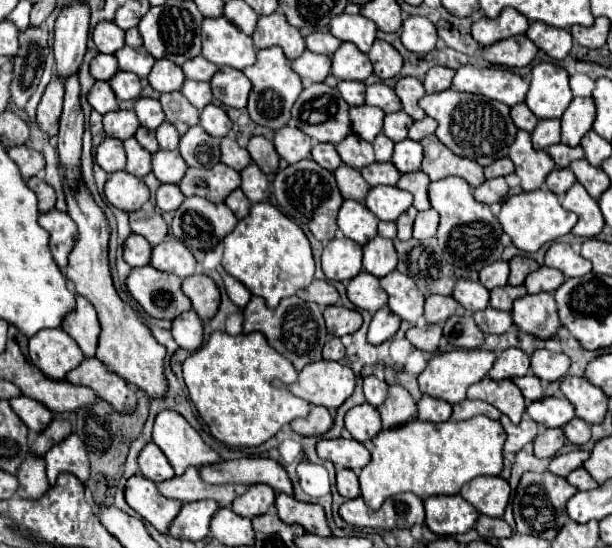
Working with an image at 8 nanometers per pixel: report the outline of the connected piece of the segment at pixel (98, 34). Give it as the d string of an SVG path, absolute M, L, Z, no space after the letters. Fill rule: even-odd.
M114 21L98 23L92 31L92 39L100 53L116 53L120 47L124 47L124 31Z

